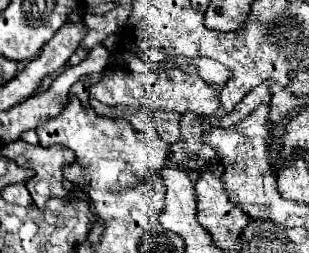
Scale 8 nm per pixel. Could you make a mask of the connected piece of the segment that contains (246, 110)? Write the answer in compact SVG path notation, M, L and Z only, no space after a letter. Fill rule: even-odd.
M267 82L261 83L253 88L242 101L235 106L235 109L230 114L226 114L225 117L221 119L221 126L225 129L229 129L229 127L245 119L245 117L252 113L258 106L270 105L270 101L269 85Z

